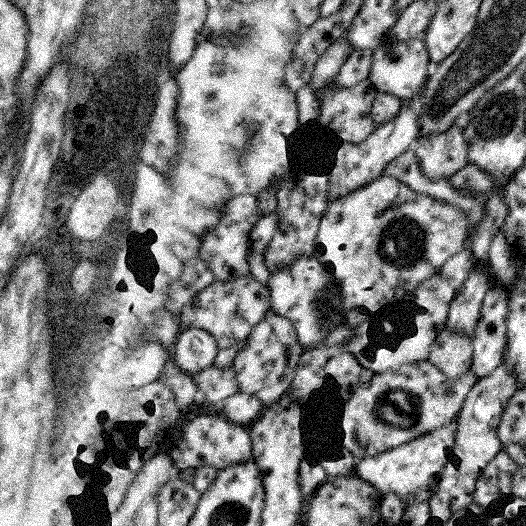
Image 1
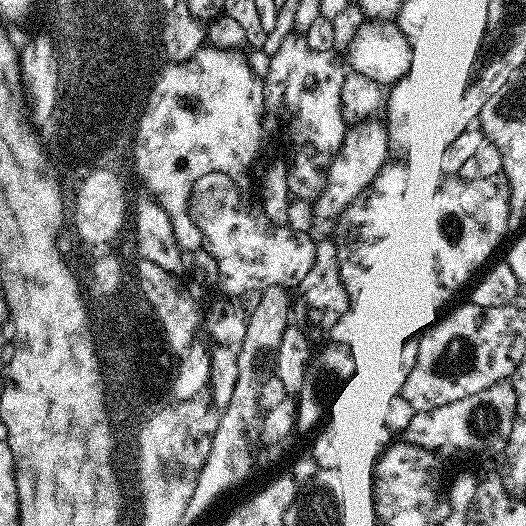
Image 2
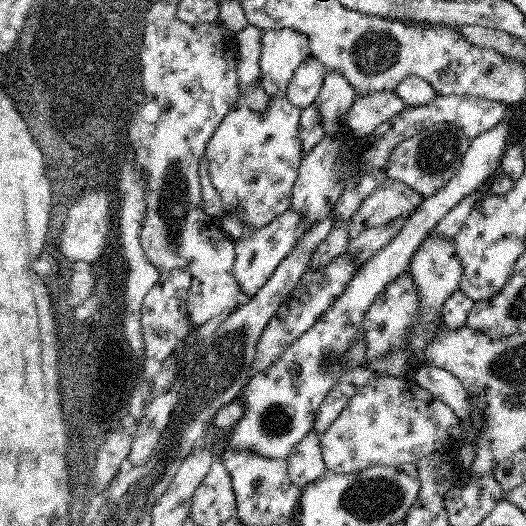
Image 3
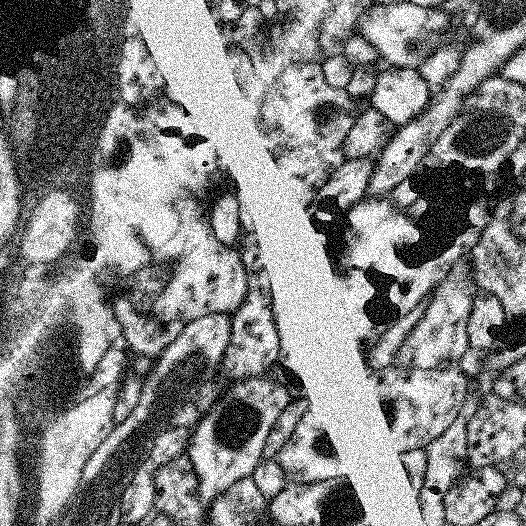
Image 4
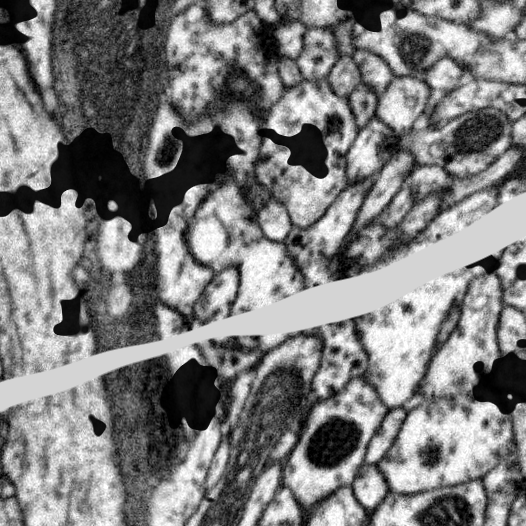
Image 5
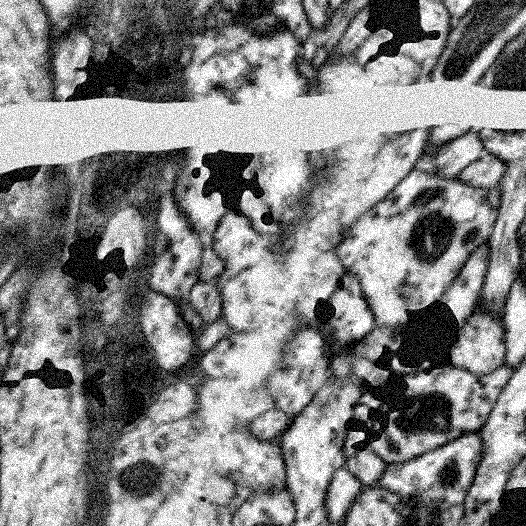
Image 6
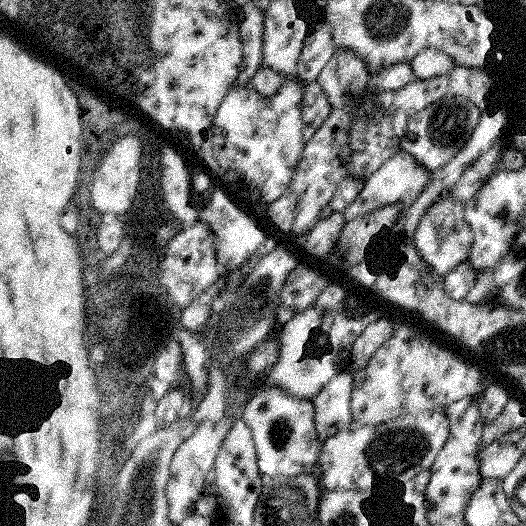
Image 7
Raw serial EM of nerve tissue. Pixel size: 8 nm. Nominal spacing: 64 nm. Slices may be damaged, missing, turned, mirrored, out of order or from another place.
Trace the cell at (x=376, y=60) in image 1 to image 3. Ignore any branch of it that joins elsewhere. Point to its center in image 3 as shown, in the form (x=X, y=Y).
(x=370, y=110)

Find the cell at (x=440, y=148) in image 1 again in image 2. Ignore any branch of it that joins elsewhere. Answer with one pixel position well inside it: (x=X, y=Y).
(x=466, y=143)

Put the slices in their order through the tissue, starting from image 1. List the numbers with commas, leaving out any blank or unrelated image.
1, 6, 2, 4, 5, 3, 7

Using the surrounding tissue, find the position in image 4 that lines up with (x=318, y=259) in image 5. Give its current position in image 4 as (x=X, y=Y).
(x=255, y=269)

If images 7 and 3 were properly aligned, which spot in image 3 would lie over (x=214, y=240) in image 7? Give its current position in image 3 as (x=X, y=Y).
(x=186, y=292)

